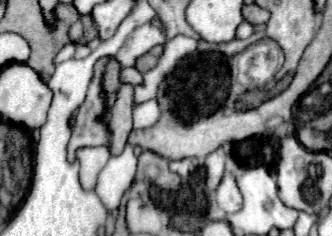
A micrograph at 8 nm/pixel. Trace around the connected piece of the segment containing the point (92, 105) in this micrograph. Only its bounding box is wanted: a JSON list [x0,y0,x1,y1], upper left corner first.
[68,56,112,162]

